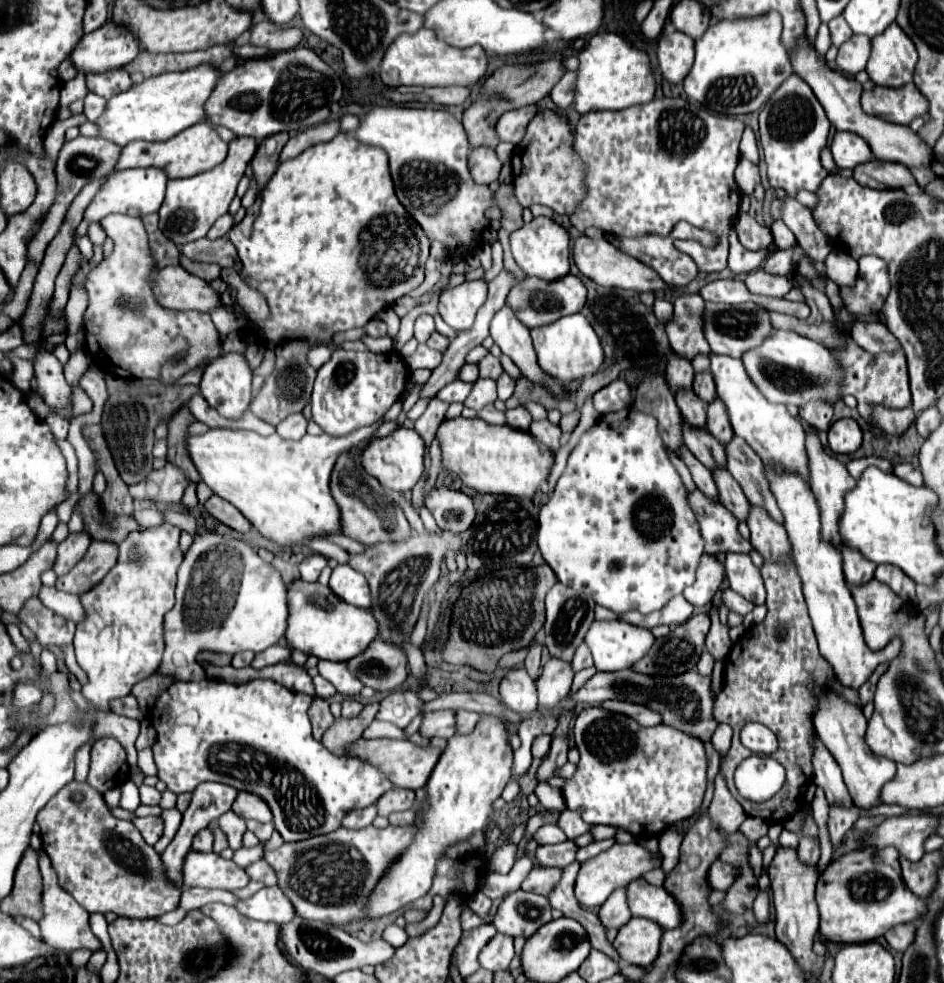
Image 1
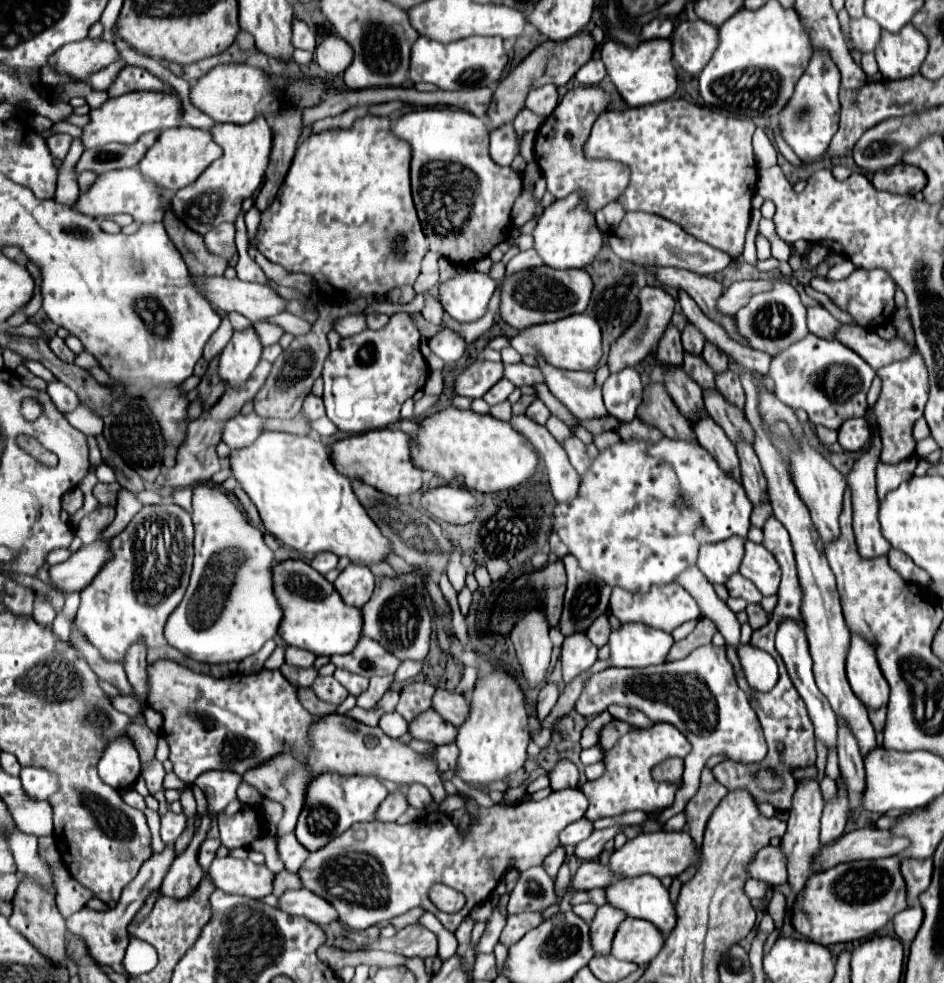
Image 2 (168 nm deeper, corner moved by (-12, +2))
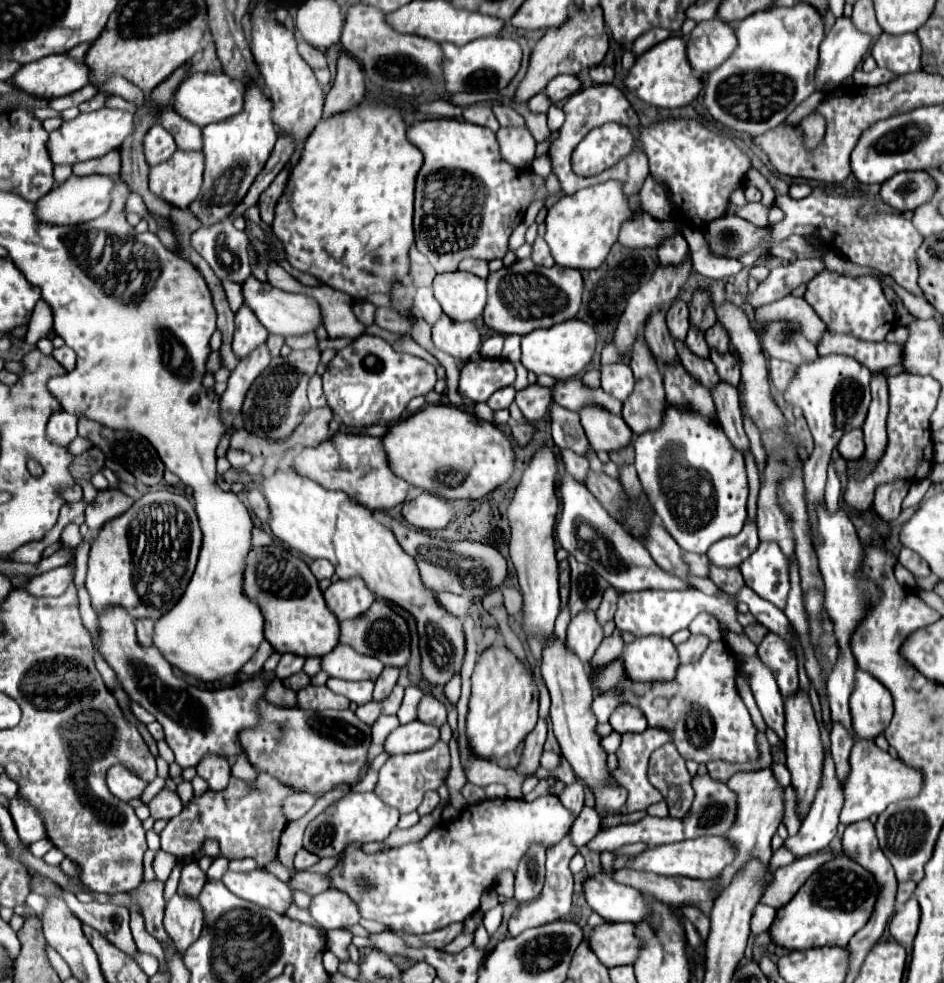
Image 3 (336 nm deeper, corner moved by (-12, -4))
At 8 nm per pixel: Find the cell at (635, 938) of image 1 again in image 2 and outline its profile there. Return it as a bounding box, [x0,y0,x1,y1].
[610,917,664,965]

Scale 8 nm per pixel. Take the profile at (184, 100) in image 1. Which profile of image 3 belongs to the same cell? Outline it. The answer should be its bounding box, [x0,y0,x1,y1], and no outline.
[48,107,136,165]

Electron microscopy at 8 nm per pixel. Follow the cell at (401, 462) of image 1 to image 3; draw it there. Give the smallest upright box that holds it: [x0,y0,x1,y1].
[294,433,412,511]

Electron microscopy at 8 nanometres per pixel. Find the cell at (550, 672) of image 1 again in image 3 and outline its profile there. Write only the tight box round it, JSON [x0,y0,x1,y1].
[566,613,602,665]

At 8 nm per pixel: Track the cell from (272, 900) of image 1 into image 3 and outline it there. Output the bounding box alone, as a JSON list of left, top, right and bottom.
[308,889,360,931]

